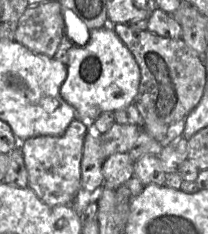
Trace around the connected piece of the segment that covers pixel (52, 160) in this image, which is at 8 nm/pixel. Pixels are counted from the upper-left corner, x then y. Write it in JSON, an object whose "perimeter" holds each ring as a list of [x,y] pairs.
{"perimeter":[[[74,119],[61,136],[32,137],[19,143],[22,150],[25,166],[28,172],[28,188],[48,206],[71,206],[81,189],[81,160],[86,133],[88,132],[80,119]]]}

